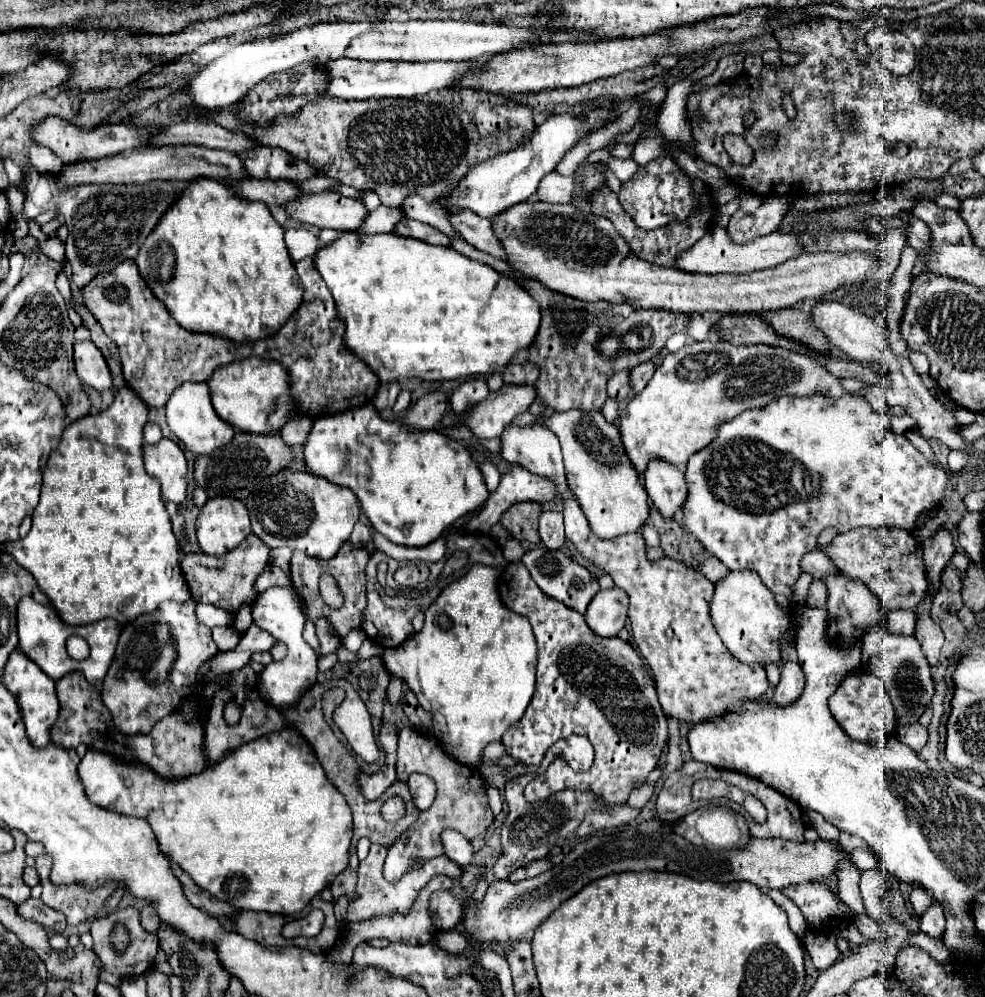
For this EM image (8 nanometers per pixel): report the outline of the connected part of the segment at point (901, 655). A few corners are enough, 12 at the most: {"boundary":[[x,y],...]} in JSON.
{"boundary":[[872,628],[862,664],[888,688],[898,724],[934,696],[920,642]]}

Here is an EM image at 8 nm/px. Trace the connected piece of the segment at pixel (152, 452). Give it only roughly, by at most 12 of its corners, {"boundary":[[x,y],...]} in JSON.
{"boundary":[[168,438],[144,444],[144,466],[162,496],[186,500],[186,458]]}

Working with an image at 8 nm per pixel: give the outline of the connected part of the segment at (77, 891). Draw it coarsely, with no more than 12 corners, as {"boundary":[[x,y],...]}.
{"boundary":[[50,856],[36,858],[42,902],[68,924],[106,916],[122,896],[120,884],[88,890],[52,884]]}

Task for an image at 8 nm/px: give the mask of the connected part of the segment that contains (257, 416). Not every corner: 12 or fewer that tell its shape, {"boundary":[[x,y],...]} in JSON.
{"boundary":[[252,356],[208,386],[216,414],[242,432],[294,418],[290,378]]}

